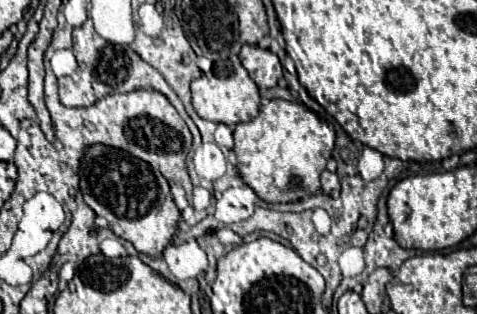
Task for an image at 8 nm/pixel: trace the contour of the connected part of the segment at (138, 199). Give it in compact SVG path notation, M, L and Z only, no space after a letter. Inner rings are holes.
M92 144L86 148L80 160L80 192L84 202L98 216L108 220L112 232L130 240L138 252L160 256L176 234L180 210L172 200L166 178L158 170L150 168L150 164L130 156L128 152L106 148L104 144Z

